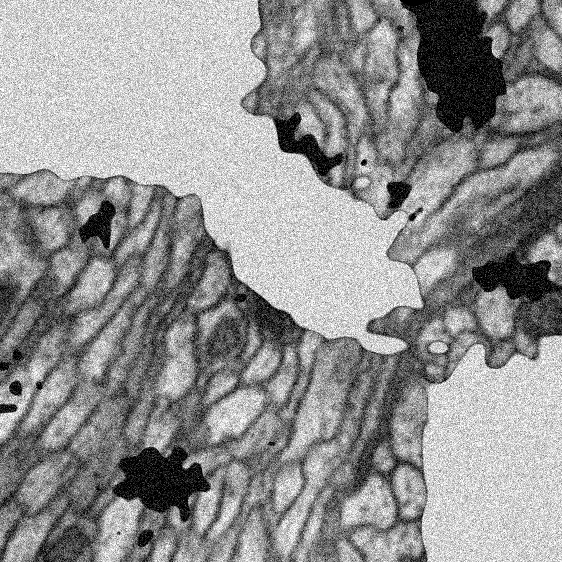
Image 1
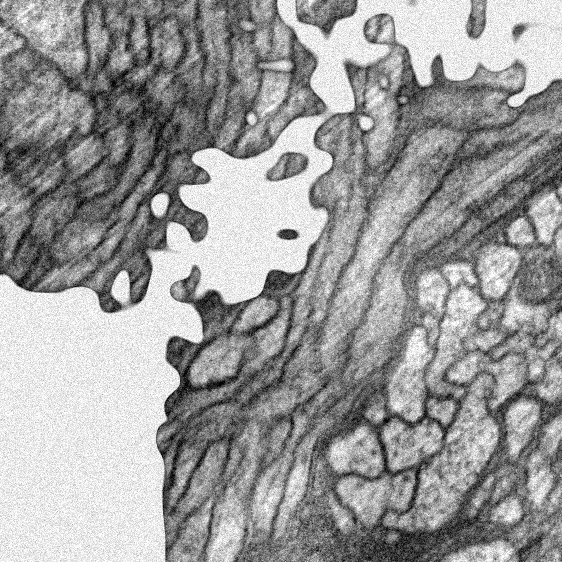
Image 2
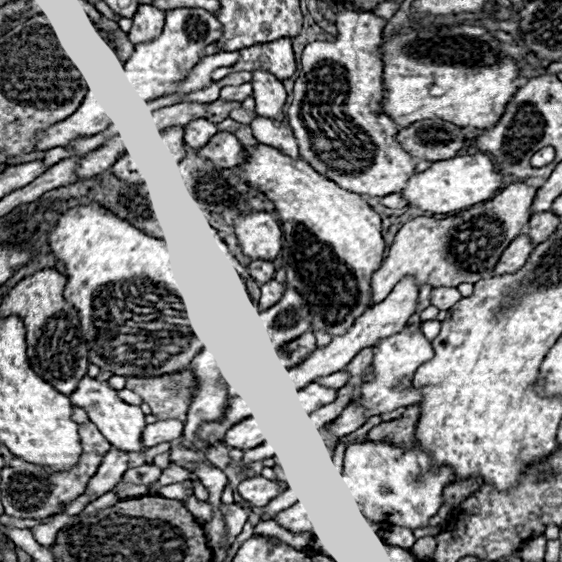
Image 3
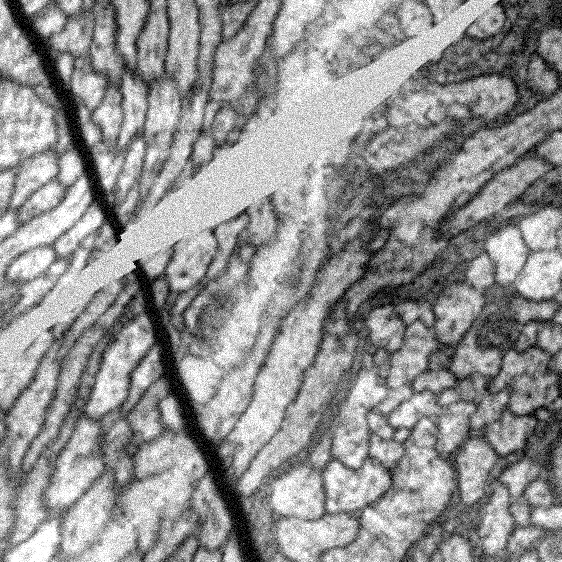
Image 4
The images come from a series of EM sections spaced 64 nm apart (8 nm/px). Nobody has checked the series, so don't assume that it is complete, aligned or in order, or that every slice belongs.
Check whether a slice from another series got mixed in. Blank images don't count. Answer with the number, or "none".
3

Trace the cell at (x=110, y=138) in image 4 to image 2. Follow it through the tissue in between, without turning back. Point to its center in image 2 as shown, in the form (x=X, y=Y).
(x=190, y=74)

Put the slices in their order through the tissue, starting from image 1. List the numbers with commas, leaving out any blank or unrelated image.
1, 2, 4

